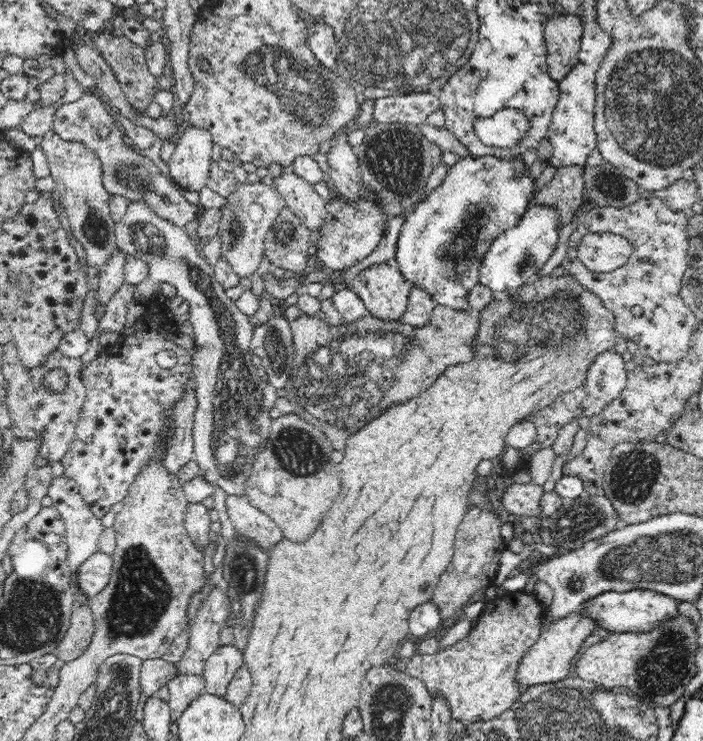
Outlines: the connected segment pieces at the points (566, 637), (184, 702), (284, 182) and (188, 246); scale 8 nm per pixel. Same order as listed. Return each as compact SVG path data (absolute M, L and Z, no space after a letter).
M572 612L562 620L550 624L546 632L540 633L538 641L522 656L516 668L516 683L524 692L527 688L544 683L562 681L572 672L572 660L580 652L582 643L592 634L595 623L590 618L585 618L581 612Z
M179 674L167 684L168 691L170 691L170 699L167 703L172 721L178 720L187 705L198 696L207 694L205 684L204 676L196 674Z
M278 172L275 188L287 207L294 212L304 226L312 231L318 230L325 224L328 201L320 198L310 182L303 180L294 172L290 174Z
M128 201L126 215L116 223L115 241L124 254L140 258L149 266L150 278L169 283L189 304L189 320L193 324L194 354L191 355L191 380L195 383L196 412L194 412L193 456L206 482L217 484L227 495L244 496L245 482L252 474L256 455L264 450L271 433L272 418L268 411L280 398L279 390L258 385L261 378L252 363L250 343L253 324L230 299L217 282L213 267L198 255L192 237L180 227L154 213L146 201Z

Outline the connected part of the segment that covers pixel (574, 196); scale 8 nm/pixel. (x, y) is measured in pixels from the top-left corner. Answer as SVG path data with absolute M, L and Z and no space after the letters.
M556 167L554 178L533 196L536 205L552 205L560 211L561 224L568 224L583 204L585 167Z

